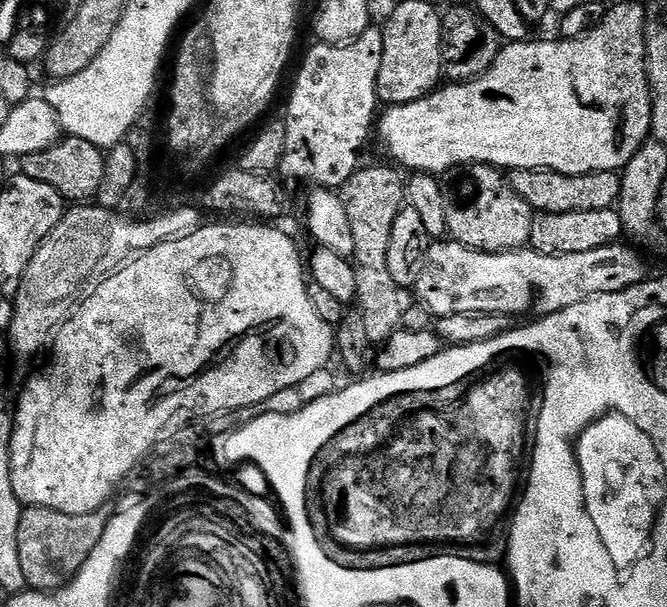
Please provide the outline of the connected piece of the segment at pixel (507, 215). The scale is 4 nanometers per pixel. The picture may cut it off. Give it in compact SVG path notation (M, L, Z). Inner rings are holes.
M466 164L463 168L454 168L443 177L442 198L446 198L447 235L455 243L480 252L513 252L528 244L534 213L531 206L513 190L509 177L501 169L493 168L491 164Z

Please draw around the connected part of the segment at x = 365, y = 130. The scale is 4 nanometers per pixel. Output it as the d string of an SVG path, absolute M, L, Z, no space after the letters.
M369 26L365 32L361 32L360 37L353 40L351 44L322 44L313 43L313 48L304 56L304 61L300 64L300 73L296 76L296 81L292 84L292 93L288 96L288 117L282 120L286 130L286 150L280 163L279 175L289 176L292 180L305 180L308 186L317 188L330 188L339 190L344 187L345 182L354 175L356 169L361 167L360 151L364 148L364 143L368 140L368 135L373 135L374 125L378 120L378 101L376 98L376 83L378 82L378 70L382 68L382 42L384 33L379 27Z

